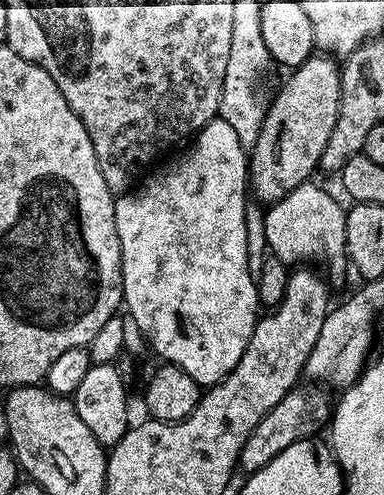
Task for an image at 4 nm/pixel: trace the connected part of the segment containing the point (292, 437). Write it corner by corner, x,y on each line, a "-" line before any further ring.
299,385
292,388
278,404
271,409
252,429
248,441
244,441
244,449
238,458
238,467
246,473
259,471
272,457
284,453
288,445
296,445
301,439
313,439
319,434
318,430
325,428
332,418
332,399
325,395
327,392
318,385

